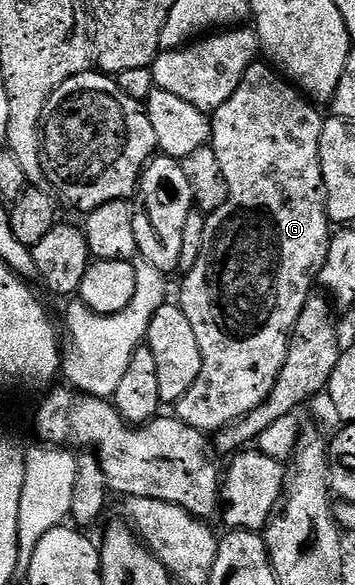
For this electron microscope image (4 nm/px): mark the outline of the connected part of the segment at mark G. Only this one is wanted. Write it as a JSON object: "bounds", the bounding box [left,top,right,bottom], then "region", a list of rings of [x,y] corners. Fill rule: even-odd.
{"bounds":[173,62,333,434],"region":[[[256,62],[249,66],[249,70],[245,70],[245,78],[241,78],[241,86],[235,91],[233,98],[229,98],[229,102],[225,102],[225,106],[218,108],[211,116],[209,146],[217,154],[217,162],[221,162],[221,174],[225,174],[227,183],[227,200],[218,210],[206,217],[204,245],[201,246],[200,257],[197,258],[196,265],[185,272],[183,289],[177,297],[179,307],[185,310],[185,318],[189,318],[189,323],[193,326],[193,334],[197,334],[197,346],[201,346],[201,374],[197,374],[197,382],[193,382],[189,394],[185,394],[185,398],[173,405],[173,412],[178,420],[204,434],[218,433],[219,429],[257,410],[257,406],[261,406],[261,402],[269,398],[285,366],[287,347],[291,345],[291,332],[295,328],[297,318],[301,318],[305,302],[313,295],[314,288],[311,287],[316,287],[319,271],[325,266],[333,235],[333,224],[327,218],[327,193],[323,191],[323,167],[319,157],[325,116],[314,107],[318,108],[300,89],[284,79],[270,63]]]}

